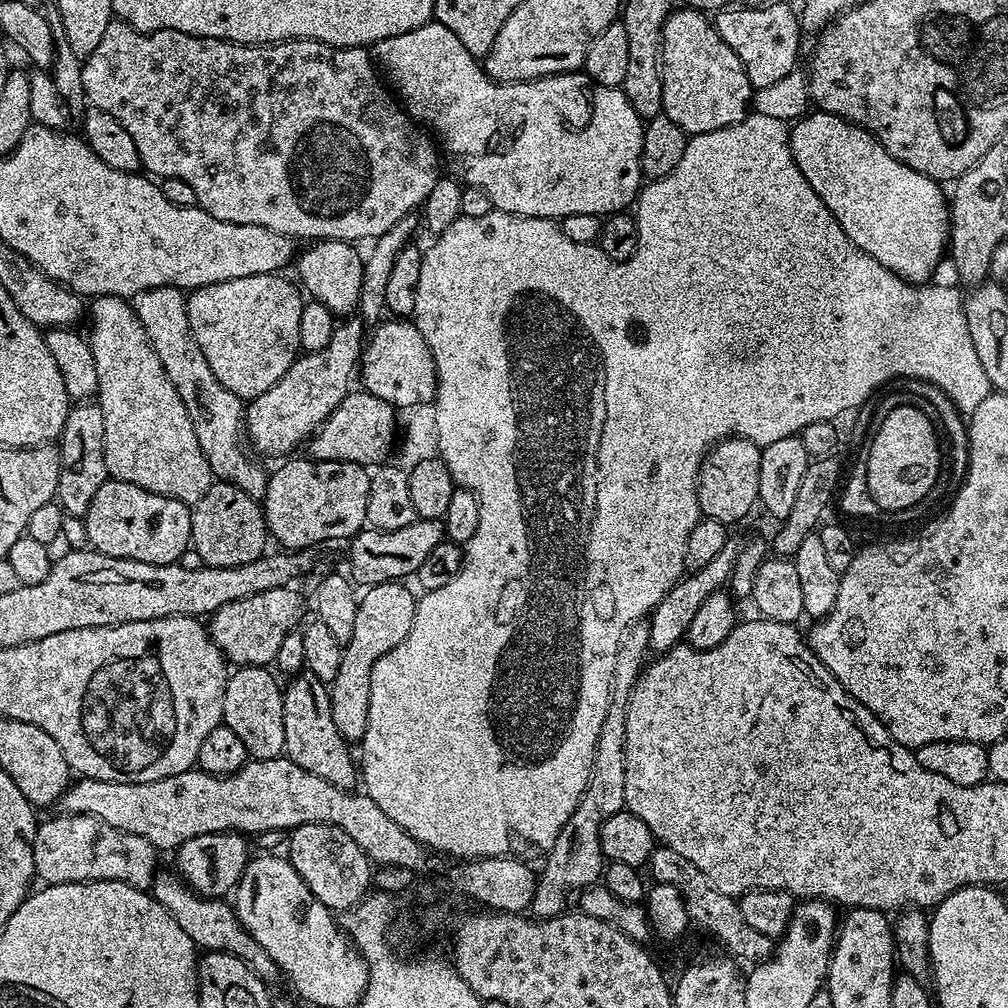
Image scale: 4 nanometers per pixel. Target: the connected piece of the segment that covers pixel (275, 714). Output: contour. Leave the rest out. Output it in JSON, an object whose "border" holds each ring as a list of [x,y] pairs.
{"border":[[[240,666],[228,677],[228,685],[224,691],[224,719],[222,723],[234,734],[238,734],[238,739],[242,746],[246,746],[249,757],[254,760],[265,760],[281,755],[284,750],[284,739],[286,738],[286,726],[282,722],[282,702],[284,694],[281,681],[276,681],[277,677],[264,666]]]}

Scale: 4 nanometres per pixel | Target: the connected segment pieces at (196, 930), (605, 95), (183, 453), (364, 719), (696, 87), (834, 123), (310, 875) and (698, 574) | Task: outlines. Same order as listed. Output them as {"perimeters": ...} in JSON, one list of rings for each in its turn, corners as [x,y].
{"perimeters":[[[[157,871],[150,894],[162,906],[166,906],[166,910],[170,910],[174,922],[178,922],[178,926],[182,926],[182,930],[190,934],[197,949],[204,952],[229,952],[234,958],[246,962],[246,966],[250,966],[250,970],[263,984],[275,985],[275,980],[279,981],[282,976],[280,967],[276,965],[274,958],[270,958],[270,954],[261,944],[250,938],[250,934],[236,917],[235,907],[224,898],[198,895],[183,880],[169,872]]],[[[435,22],[418,26],[418,30],[410,30],[406,34],[394,34],[394,38],[382,38],[376,44],[371,45],[370,55],[372,63],[382,73],[383,79],[390,85],[391,91],[398,94],[404,111],[417,124],[431,130],[438,137],[443,159],[444,156],[448,159],[448,168],[452,171],[449,173],[459,180],[461,185],[486,190],[486,198],[490,198],[495,211],[555,221],[559,221],[570,214],[594,214],[604,218],[609,214],[625,211],[635,201],[642,187],[640,155],[642,154],[645,121],[640,119],[640,116],[634,110],[634,106],[630,106],[623,87],[611,88],[610,86],[595,84],[580,70],[560,72],[556,76],[542,76],[538,80],[517,80],[515,84],[499,83],[491,80],[484,73],[483,63],[477,57],[472,56],[466,50],[466,46],[462,46],[458,42],[458,37],[452,31],[446,30],[446,26]]],[[[162,362],[156,363],[156,374],[152,374],[152,410],[102,410],[102,419],[106,421],[106,470],[109,477],[122,482],[130,482],[142,490],[150,490],[154,494],[162,494],[174,498],[186,505],[193,505],[210,490],[214,477],[206,462],[206,454],[202,454],[202,446],[198,446],[198,438],[194,434],[194,426],[190,422],[190,414],[186,414],[186,406],[182,406],[182,398],[178,398],[178,390],[174,390],[174,382],[166,378],[166,370],[162,370]]],[[[415,595],[359,597],[354,631],[350,633],[350,642],[343,645],[342,662],[330,685],[334,726],[338,726],[338,734],[342,734],[344,740],[363,741],[366,726],[370,722],[370,674],[374,670],[374,662],[378,662],[382,654],[394,650],[394,646],[398,646],[398,642],[410,634],[410,626],[414,626],[416,601]]],[[[687,6],[677,7],[664,17],[664,25],[660,27],[660,77],[662,78],[663,115],[670,118],[688,136],[706,134],[710,130],[722,130],[722,126],[734,126],[734,122],[743,120],[749,115],[754,91],[748,81],[746,70],[730,50],[730,46],[718,34],[715,23],[708,20],[703,11]]],[[[812,110],[801,116],[791,125],[788,145],[794,154],[794,162],[798,162],[798,170],[802,170],[802,178],[814,186],[814,194],[826,202],[826,210],[834,214],[846,238],[850,238],[858,250],[882,262],[882,266],[896,273],[901,280],[928,282],[933,279],[932,271],[940,255],[946,252],[950,223],[950,204],[937,181],[898,162],[898,158],[888,153],[863,126],[849,124],[843,116],[829,112]]],[[[303,824],[291,829],[289,836],[292,837],[288,840],[287,859],[292,861],[294,870],[298,870],[302,882],[310,886],[318,902],[333,910],[347,910],[369,895],[374,868],[350,834],[329,824]]],[[[729,538],[726,546],[722,546],[722,550],[718,550],[718,554],[714,554],[714,558],[710,558],[710,562],[706,562],[706,566],[689,571],[687,575],[677,580],[676,585],[662,598],[662,602],[656,604],[650,613],[648,626],[650,630],[648,647],[653,653],[666,652],[685,639],[688,624],[694,622],[694,614],[698,614],[698,606],[702,606],[702,602],[706,602],[710,593],[721,591],[727,585],[739,553],[740,548],[736,544],[736,540]]]]}

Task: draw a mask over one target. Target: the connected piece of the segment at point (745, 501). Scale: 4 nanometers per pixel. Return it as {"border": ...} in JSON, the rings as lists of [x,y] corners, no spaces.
{"border":[[[739,436],[712,445],[700,463],[700,476],[696,480],[696,493],[701,513],[709,520],[717,520],[726,526],[733,526],[752,507],[757,507],[760,499],[758,474],[760,473],[761,445],[741,440]]]}

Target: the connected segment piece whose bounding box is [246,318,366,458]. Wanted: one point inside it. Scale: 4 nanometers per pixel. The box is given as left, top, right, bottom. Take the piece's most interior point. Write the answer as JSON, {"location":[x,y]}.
{"location":[279,419]}

